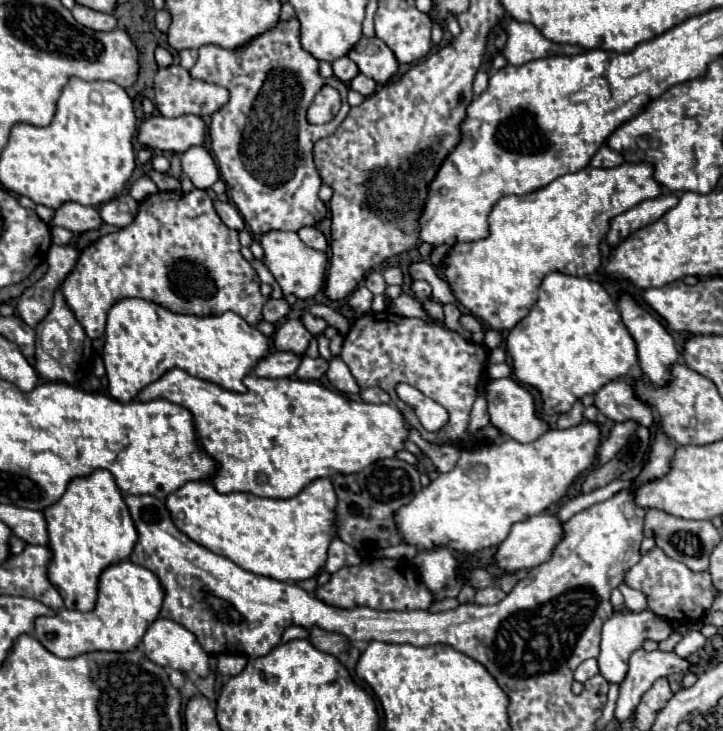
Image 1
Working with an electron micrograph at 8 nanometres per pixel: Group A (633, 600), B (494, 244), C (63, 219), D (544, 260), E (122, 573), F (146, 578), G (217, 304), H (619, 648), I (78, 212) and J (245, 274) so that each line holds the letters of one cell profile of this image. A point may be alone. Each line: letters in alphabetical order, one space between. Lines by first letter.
A
B D
C I
E F
G J
H

